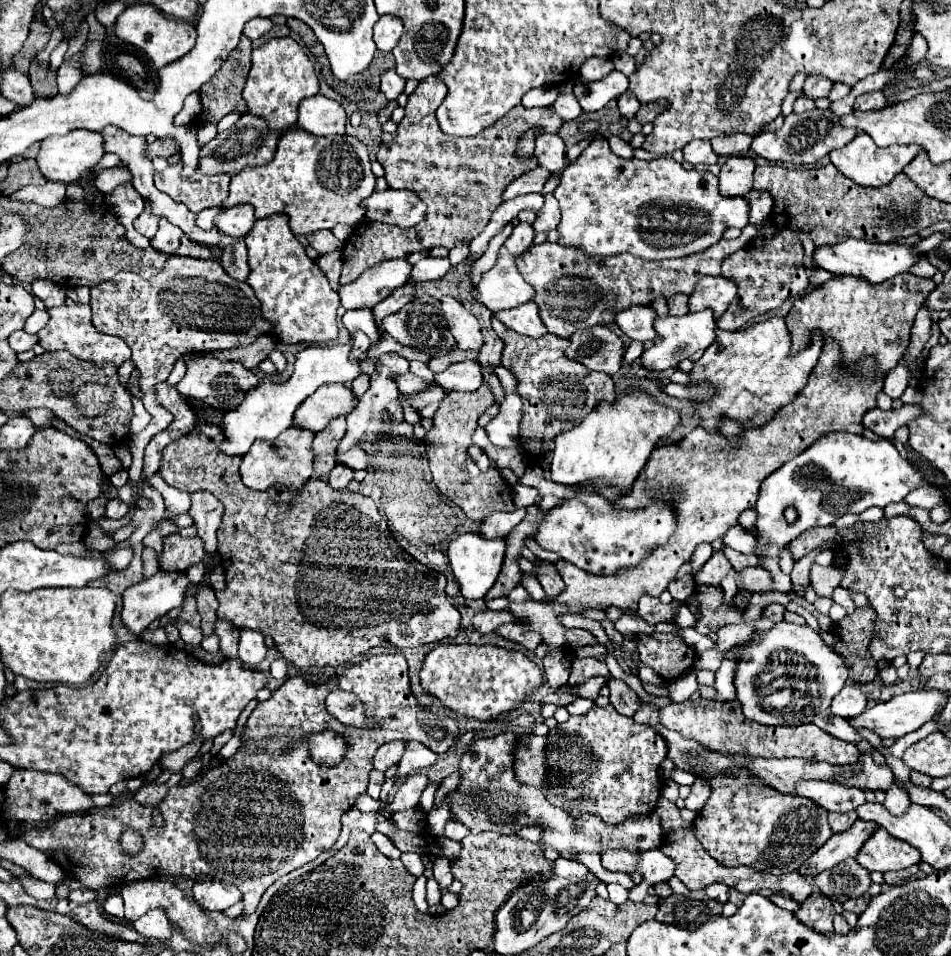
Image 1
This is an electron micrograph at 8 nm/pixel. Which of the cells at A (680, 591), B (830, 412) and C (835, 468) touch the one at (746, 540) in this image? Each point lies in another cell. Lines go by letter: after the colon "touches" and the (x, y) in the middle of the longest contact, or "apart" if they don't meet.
A: apart
B: touches (729, 529)
C: touches (756, 542)

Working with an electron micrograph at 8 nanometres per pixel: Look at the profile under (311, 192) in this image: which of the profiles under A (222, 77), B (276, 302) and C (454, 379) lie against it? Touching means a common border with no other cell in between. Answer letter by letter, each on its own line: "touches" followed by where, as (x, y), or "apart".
A: apart
B: touches (286, 216)
C: apart

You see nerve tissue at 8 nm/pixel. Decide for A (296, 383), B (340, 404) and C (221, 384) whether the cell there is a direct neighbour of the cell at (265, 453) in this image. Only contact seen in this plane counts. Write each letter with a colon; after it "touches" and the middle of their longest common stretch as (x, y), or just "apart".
A: touches (265, 440)
B: touches (307, 430)
C: apart

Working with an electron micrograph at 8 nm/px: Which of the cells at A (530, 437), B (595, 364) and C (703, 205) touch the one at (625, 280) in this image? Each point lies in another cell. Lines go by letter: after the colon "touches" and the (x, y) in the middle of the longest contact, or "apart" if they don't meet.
A: touches (558, 335)
B: touches (587, 328)
C: touches (634, 254)

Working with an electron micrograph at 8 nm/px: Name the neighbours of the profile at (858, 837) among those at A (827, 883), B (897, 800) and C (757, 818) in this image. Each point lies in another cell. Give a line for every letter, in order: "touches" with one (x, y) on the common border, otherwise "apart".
A: touches (833, 866)
B: apart
C: touches (814, 852)

